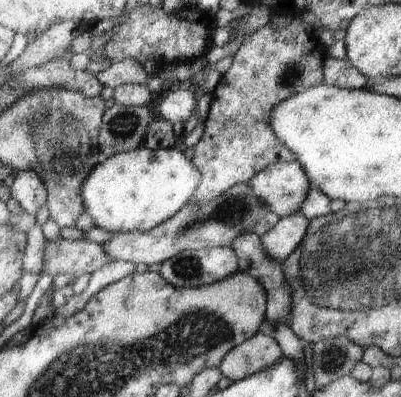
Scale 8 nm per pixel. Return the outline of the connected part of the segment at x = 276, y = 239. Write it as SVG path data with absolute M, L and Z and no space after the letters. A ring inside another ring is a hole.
M300 212L280 217L274 227L260 237L264 253L278 262L284 261L304 238L308 224Z

